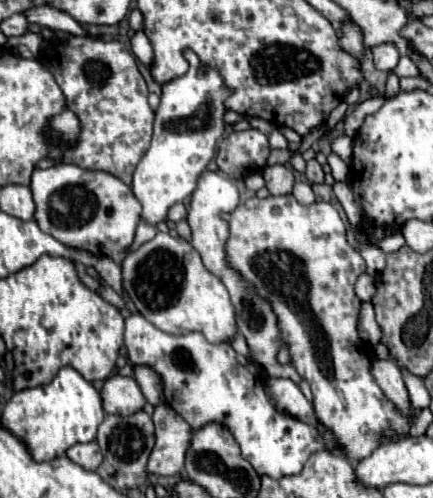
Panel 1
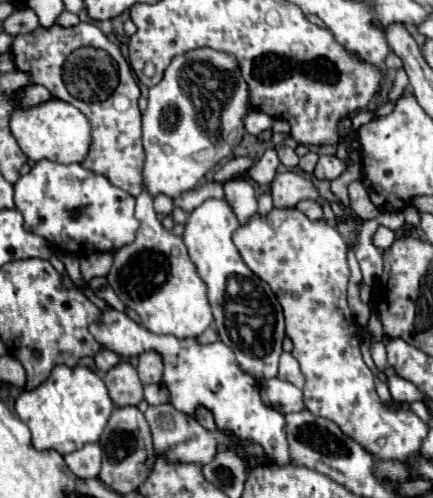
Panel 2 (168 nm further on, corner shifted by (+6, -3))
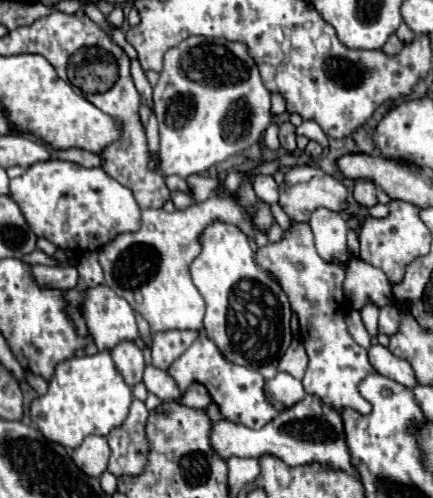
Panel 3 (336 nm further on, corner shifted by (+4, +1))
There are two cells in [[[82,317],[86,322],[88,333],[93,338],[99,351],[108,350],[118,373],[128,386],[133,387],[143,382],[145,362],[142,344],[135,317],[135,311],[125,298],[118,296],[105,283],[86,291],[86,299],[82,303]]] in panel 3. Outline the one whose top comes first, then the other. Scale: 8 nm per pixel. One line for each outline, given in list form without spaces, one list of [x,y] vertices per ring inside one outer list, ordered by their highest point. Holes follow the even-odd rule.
[[[105,283],[94,286],[86,291],[86,299],[82,303],[82,317],[86,322],[88,333],[93,338],[99,351],[112,350],[121,342],[140,342],[140,334],[135,317],[135,311],[125,298],[118,296]]]
[[[121,342],[109,352],[118,373],[128,386],[133,387],[143,382],[145,362],[140,342]]]

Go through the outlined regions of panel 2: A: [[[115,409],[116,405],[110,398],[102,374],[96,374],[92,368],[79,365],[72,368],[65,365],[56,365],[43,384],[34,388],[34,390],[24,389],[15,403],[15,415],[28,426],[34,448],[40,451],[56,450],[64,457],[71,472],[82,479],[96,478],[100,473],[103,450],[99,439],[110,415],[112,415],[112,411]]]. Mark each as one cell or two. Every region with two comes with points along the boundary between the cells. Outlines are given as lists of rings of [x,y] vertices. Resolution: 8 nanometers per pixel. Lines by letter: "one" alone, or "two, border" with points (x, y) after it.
A: two, border (98, 442), (86, 443), (82, 447), (63, 456)

